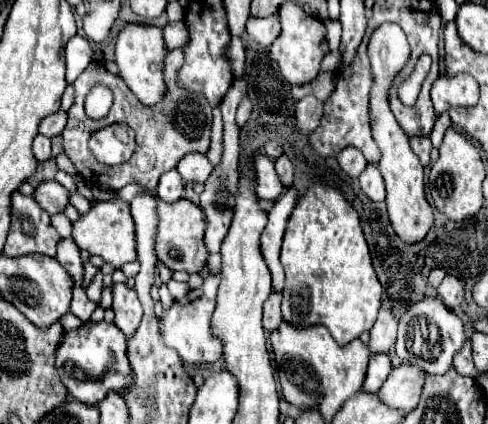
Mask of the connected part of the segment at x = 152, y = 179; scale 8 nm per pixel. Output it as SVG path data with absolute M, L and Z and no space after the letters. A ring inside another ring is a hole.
M171 50L165 58L165 80L167 80L167 94L163 98L161 104L157 106L145 106L141 104L133 92L125 86L125 82L119 76L113 76L111 72L105 70L105 66L101 62L91 62L81 76L75 80L75 104L69 110L69 122L63 130L63 144L65 144L65 154L69 156L69 160L75 164L77 172L91 184L97 186L107 186L107 188L123 188L131 182L137 182L149 190L157 188L159 176L171 168L177 166L177 162L189 154L189 152L199 152L199 154L207 154L209 144L211 144L211 106L209 102L203 98L203 94L197 92L187 92L185 88L181 88L181 84L177 82L177 74L183 66L183 52L181 50ZM93 84L107 84L111 88L111 92L115 94L115 102L113 108L109 112L107 118L101 120L89 120L85 116L83 110L83 100L85 94L89 92L89 88ZM115 122L127 122L129 126L133 126L133 130L137 132L137 152L133 154L129 164L119 164L119 166L107 166L101 164L89 150L89 138L93 132L101 130L103 126L115 124Z

